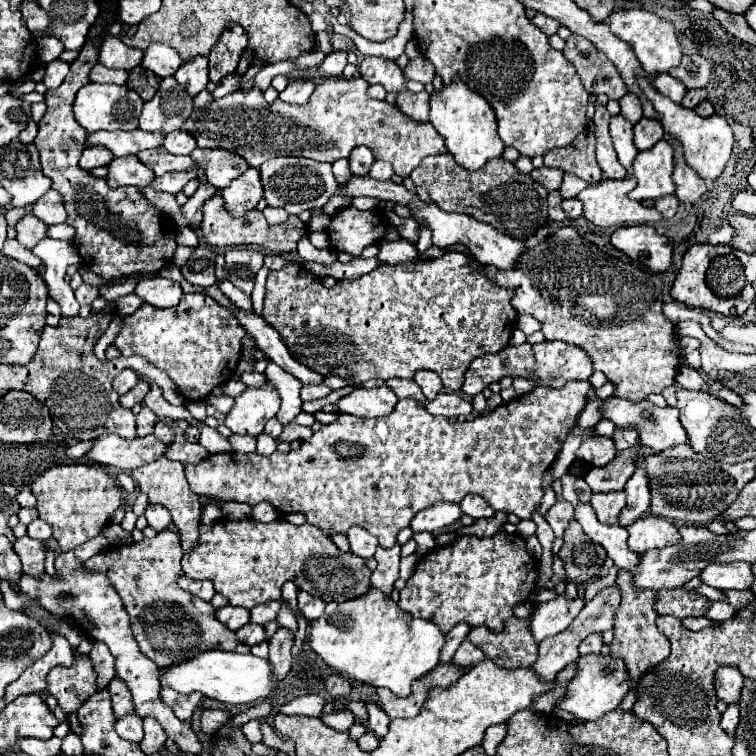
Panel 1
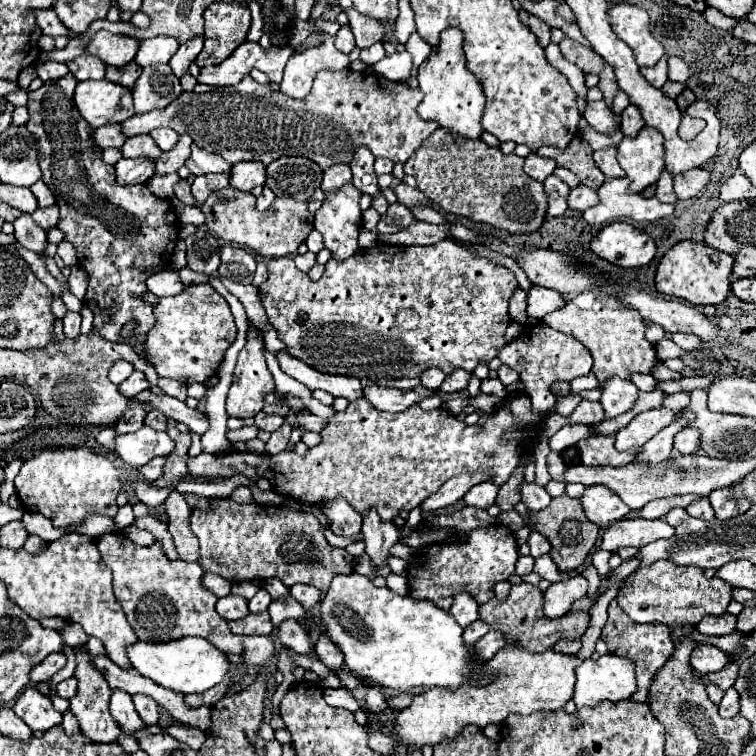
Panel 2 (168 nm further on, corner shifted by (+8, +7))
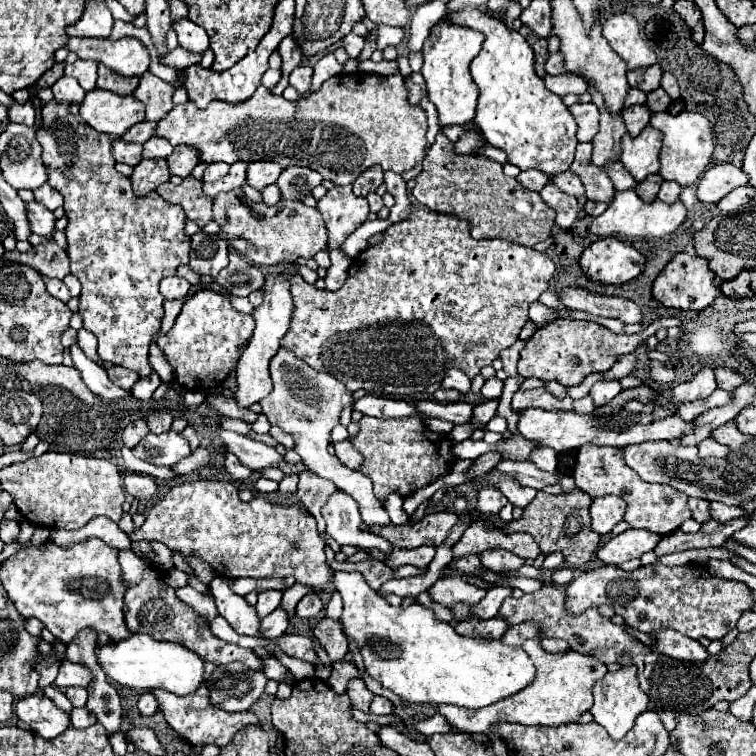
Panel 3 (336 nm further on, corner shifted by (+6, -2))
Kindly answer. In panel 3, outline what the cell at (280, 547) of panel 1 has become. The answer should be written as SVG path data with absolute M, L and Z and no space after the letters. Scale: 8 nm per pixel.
M194 480L174 486L162 502L158 502L146 522L130 534L132 540L158 540L166 544L170 550L178 550L182 556L196 554L206 560L216 576L226 580L236 578L288 578L294 576L298 584L308 586L312 590L324 590L332 580L332 570L326 564L324 556L324 540L316 530L316 520L298 508L270 504L264 498L254 498L250 502L242 502L238 498L238 490L228 480Z

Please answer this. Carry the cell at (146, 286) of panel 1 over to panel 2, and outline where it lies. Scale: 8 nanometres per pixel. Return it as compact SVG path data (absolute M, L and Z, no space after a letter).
M172 269L170 271L162 271L162 273L156 273L152 277L148 277L146 281L148 285L148 291L154 293L156 297L170 297L170 295L178 295L184 285L178 277L178 273L174 273Z

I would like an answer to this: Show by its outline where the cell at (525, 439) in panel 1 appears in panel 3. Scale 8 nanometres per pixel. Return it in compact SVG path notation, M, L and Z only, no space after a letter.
M362 416L360 432L348 438L352 446L362 454L364 462L360 472L372 478L374 494L384 506L386 496L396 492L402 498L412 496L416 490L436 482L446 476L456 464L456 456L452 454L452 440L448 436L428 432L420 418L370 418Z

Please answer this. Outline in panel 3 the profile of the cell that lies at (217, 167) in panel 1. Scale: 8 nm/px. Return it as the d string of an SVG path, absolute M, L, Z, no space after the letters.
M212 162L212 164L208 164L206 166L206 170L204 170L204 182L216 182L218 178L224 178L226 174L228 174L228 164L226 162Z

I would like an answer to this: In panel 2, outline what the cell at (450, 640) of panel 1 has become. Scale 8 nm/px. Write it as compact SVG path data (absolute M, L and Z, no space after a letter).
M454 593L452 595L450 613L456 617L456 621L460 621L462 627L466 627L468 623L472 623L480 617L478 609L480 609L480 603L470 593Z

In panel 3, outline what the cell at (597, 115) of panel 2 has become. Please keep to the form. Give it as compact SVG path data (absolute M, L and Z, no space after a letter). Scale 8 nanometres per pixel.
M574 104L570 112L578 124L578 140L590 142L598 134L598 108L596 104Z

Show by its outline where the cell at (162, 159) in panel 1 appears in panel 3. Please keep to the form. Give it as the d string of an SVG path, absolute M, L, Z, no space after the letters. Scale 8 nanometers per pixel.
M114 140L112 152L114 152L116 162L124 162L128 166L136 166L142 160L142 146L140 144L126 144L122 140Z

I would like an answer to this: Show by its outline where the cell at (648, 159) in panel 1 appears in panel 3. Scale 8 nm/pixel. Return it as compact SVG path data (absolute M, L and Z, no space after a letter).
M646 126L636 138L630 138L628 134L622 138L620 162L636 182L642 182L660 172L660 148L662 134L652 126Z

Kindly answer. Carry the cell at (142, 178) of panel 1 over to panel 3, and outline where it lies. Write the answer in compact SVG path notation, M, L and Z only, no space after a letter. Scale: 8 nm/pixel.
M140 160L140 164L134 166L134 172L130 176L132 190L138 196L146 196L148 192L154 192L160 184L168 180L170 180L170 172L166 160Z

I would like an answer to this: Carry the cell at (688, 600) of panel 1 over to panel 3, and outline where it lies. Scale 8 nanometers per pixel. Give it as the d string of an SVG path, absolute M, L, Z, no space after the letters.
M648 564L632 572L624 572L616 566L602 566L598 570L582 572L566 586L564 608L568 614L578 616L588 606L608 604L624 622L644 634L656 634L658 630L672 628L688 638L720 640L738 622L744 610L750 610L754 600L750 588L736 580L720 580L708 574L706 566L660 566Z

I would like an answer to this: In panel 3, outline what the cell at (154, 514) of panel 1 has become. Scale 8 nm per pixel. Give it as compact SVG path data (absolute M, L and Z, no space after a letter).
M128 474L124 478L124 486L126 486L126 492L130 496L134 496L136 500L148 500L156 492L154 480L150 476L144 476L144 474Z

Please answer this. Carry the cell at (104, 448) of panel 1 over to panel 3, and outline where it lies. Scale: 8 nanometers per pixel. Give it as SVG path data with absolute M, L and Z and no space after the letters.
M170 430L164 434L144 436L144 440L132 448L132 454L156 466L172 466L190 454L190 446L180 434Z

